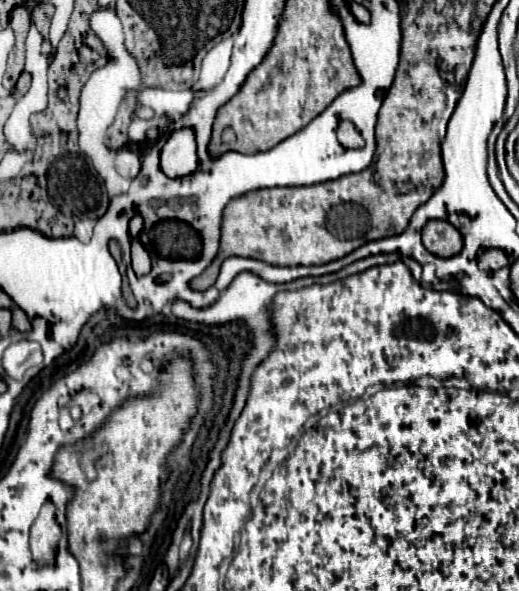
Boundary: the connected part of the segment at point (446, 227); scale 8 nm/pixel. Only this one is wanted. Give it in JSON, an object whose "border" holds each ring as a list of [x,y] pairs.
{"border":[[[429,221],[423,227],[423,245],[437,257],[453,257],[461,251],[463,237],[449,221]]]}

